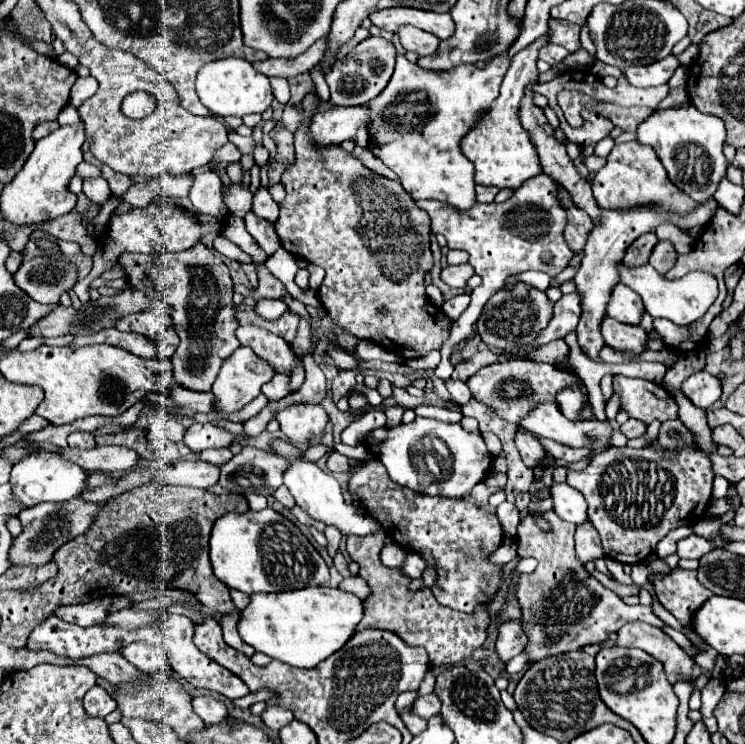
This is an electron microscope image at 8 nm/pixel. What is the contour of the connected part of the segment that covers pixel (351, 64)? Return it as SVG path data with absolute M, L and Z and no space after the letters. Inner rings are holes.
M368 37L358 43L344 59L334 61L332 69L326 73L326 83L330 87L330 103L336 107L354 107L378 97L392 77L396 55L396 47L384 37Z

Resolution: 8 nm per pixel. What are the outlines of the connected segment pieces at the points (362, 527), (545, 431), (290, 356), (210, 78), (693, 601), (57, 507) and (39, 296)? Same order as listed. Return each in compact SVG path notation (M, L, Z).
M276 439L276 441L272 441L272 449L274 449L274 453L284 455L284 457L288 457L292 461L292 467L284 473L284 485L294 495L296 505L302 507L312 519L336 527L342 535L368 535L368 533L380 529L380 523L376 523L372 517L364 515L364 509L362 507L352 507L352 505L348 505L344 501L342 491L338 487L338 481L330 473L322 471L316 463L304 461L302 455L300 455L300 451L296 451L290 443Z
M544 401L538 403L526 417L520 419L518 427L528 429L530 433L546 439L560 441L570 447L588 447L594 453L602 447L608 447L608 439L612 435L612 427L608 421L580 421L576 425L574 421L568 421L556 403Z
M256 325L238 327L236 337L238 337L238 341L242 345L250 347L264 361L268 361L274 369L292 371L296 367L298 357L290 351L290 345L282 337L270 333L270 331L262 329L262 327L256 327Z
M224 57L220 61L206 63L196 75L196 93L204 107L208 107L210 113L218 117L244 117L248 113L264 113L274 99L268 77L258 73L250 61L240 57Z
M674 567L666 577L652 581L658 601L680 621L688 631L694 631L694 613L712 597L696 577L696 571Z
M74 497L74 501L66 501L66 503L44 503L44 505L34 505L24 509L18 519L22 521L22 535L16 537L8 559L10 565L44 565L48 563L48 559L56 553L56 549L60 545L64 545L66 541L70 541L72 537L84 533L92 521L92 517L96 517L96 513L102 509L104 503L94 505L94 503L86 503L80 497Z
M38 255L24 261L12 275L14 283L44 305L60 303L62 293L70 293L78 281L78 267L62 255Z

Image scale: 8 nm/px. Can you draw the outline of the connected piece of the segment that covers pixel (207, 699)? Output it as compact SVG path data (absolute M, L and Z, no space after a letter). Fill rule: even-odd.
M198 695L192 699L192 707L194 707L194 713L206 723L218 723L222 719L228 717L228 709L222 701L214 699L212 695Z

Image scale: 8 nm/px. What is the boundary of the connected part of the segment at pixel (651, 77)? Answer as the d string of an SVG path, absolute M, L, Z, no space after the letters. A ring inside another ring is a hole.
M668 55L664 61L656 61L652 65L634 65L624 73L634 87L656 87L666 85L678 67L680 67L678 57Z

